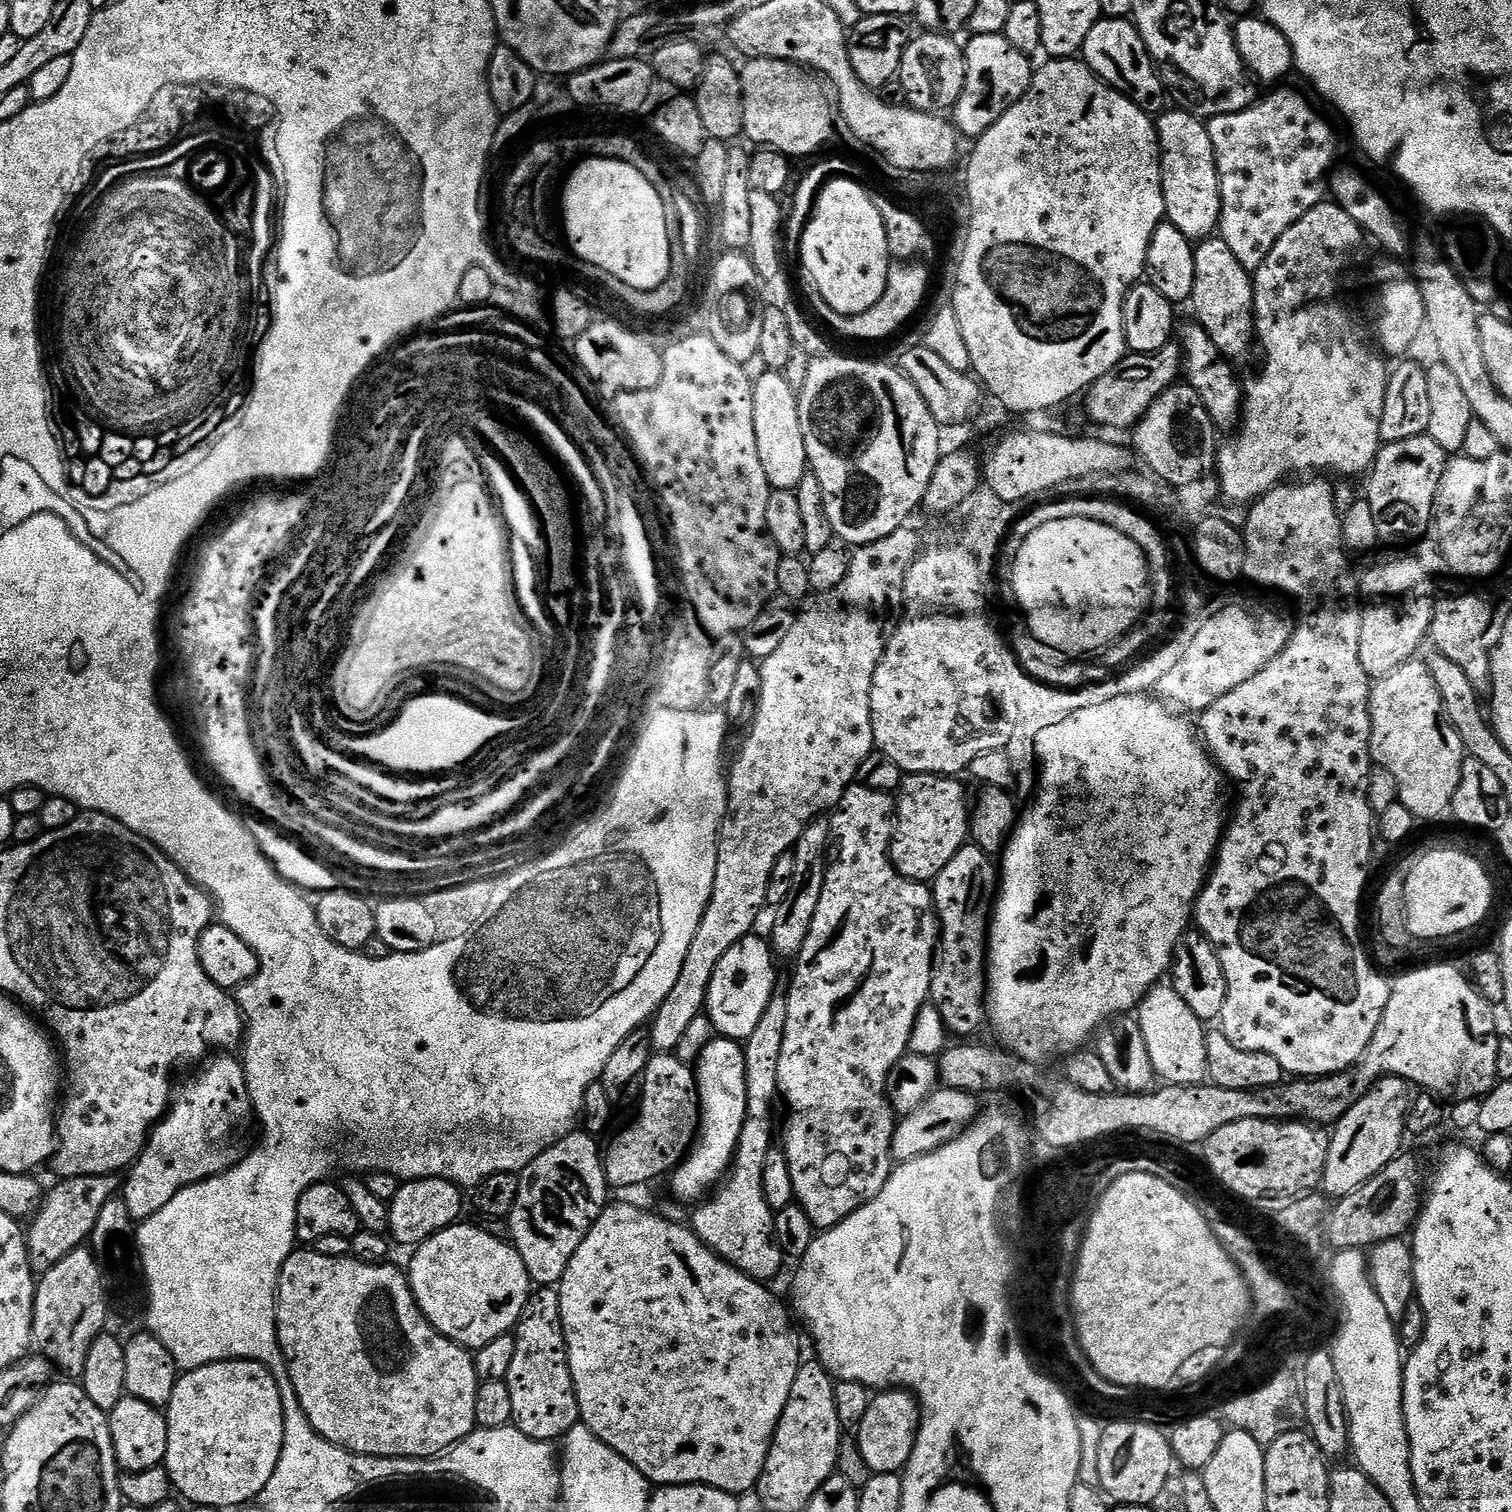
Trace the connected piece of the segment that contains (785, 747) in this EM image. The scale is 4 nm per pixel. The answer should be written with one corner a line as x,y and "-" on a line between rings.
901,526
891,532
886,538
882,538
878,542
870,542
869,544
861,544
851,553
848,561
848,569
842,578
842,582
838,582
838,586
834,590
817,595
816,601
813,604
808,604
796,616
796,621
791,625
787,625
787,632
782,638
782,644
778,646
778,650
774,651
770,657
766,658
759,665
760,670
760,693
754,696
755,715
752,717
750,727
747,729
748,737
744,740
744,745
740,748
740,753
736,756
736,761
732,764
732,773
727,773
726,776
726,796
728,792
728,813
725,811
722,816
720,831
716,837
716,867
712,870
712,893
708,899
706,910
702,914
702,922
698,926
698,930
694,934
694,942
690,942
690,950
686,954
686,958
682,962
682,974
678,974
678,982
674,982
674,990
670,990
670,994
666,994
666,998
662,1002
662,1006
656,1011
655,1016
650,1021
650,1029
652,1028
652,1038
650,1034
650,1048
656,1054
672,1054
685,1043
684,1035
688,1032
688,1027
696,1020
696,1015
701,1015
705,1009
708,999
708,987
710,986
710,978
714,974
714,966
718,966
718,962
722,962
722,954
726,954
726,950
730,950
736,944
741,943
749,935
748,932
752,928
752,923
756,920
756,915
760,912
760,907
764,904
764,891
768,888
768,879
772,876
772,871
776,868
776,863
780,859
787,857
792,851
792,847
798,842
798,838
809,824
815,824
821,819
820,816
831,813
844,799
844,791
852,784
852,781
861,775
860,763
864,760
864,744
860,741
860,723
865,723
866,713
868,712
868,695
872,689
872,679
874,678
874,670
878,666
878,662
884,653
884,645
886,643
886,628
884,632
884,623
888,620
888,603
892,600
892,587
901,585
904,581
904,574
908,571
909,564
916,559
921,551
922,543
916,537
916,532
909,526

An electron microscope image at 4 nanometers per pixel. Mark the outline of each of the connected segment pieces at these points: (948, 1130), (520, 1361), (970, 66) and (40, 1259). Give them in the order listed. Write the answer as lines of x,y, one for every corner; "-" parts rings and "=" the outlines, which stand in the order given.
937,1087
912,1114
899,1117
892,1135
891,1159
896,1162
914,1160
957,1140
982,1111
982,1105
976,1100
979,1099
970,1092
=
544,1286
536,1291
529,1295
526,1306
520,1315
520,1320
514,1329
516,1337
514,1362
510,1362
506,1383
510,1390
510,1406
512,1407
512,1424
514,1427
522,1434
535,1440
556,1442
563,1438
575,1424
581,1423
580,1411
568,1369
568,1351
564,1345
564,1328
560,1324
560,1293
552,1286
=
999,31
978,33
969,44
963,45
963,50
964,85
950,109
950,120
961,137
978,138
1025,87
1030,76
1029,57
1017,50
=
115,1175
111,1176
70,1176
61,1179
52,1189
47,1189
46,1195
41,1199
34,1215
31,1217
32,1225
26,1228
26,1241
28,1247
28,1260
32,1271
43,1274
49,1268
53,1268
58,1261
81,1247
91,1237
94,1230
94,1222
98,1222
98,1210
106,1206
108,1200
113,1199
118,1192
118,1180

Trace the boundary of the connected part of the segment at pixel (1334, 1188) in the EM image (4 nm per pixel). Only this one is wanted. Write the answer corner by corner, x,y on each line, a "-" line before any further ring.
1397,1076
1376,1081
1362,1099
1331,1129
1322,1181
1325,1197
1339,1198
1361,1188
1374,1178
1391,1160
1401,1155
1400,1143
1406,1140
1410,1111
1410,1085

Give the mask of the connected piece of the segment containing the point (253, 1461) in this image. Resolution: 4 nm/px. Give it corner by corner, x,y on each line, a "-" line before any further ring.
219,1360
213,1364
207,1364
201,1368
194,1368
185,1371
177,1379
174,1386
174,1394
170,1398
166,1409
166,1419
168,1424
168,1445
166,1446
166,1457
163,1460
163,1467
168,1469
168,1479
171,1487
176,1488
188,1500
193,1500
196,1506
205,1504
213,1510
220,1508
236,1508
239,1504
244,1504
247,1500
252,1500
263,1493
266,1482
274,1474
278,1466
280,1451
284,1449
284,1415
282,1414
282,1402
280,1401
280,1388
276,1385
276,1379
263,1364
253,1360

